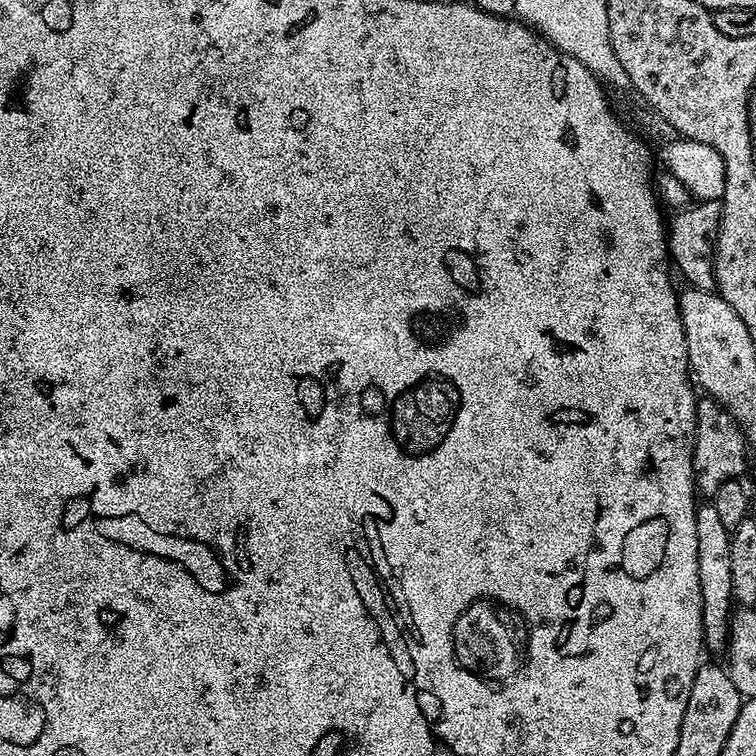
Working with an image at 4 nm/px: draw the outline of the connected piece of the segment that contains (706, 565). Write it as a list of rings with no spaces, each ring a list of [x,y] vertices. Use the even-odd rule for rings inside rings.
[[[711,502],[696,507],[695,534],[698,537],[698,578],[702,594],[702,620],[705,647],[723,651],[727,647],[731,613],[734,608],[730,573],[730,530],[719,520],[718,510]]]

